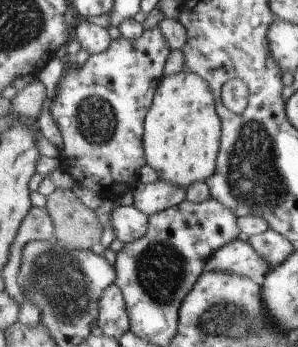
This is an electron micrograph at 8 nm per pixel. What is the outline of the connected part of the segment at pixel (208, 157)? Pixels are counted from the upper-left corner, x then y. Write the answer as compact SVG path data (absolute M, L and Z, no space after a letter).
M180 72L161 80L143 136L147 164L160 180L183 189L194 182L207 182L216 172L222 134L215 94L200 75Z

